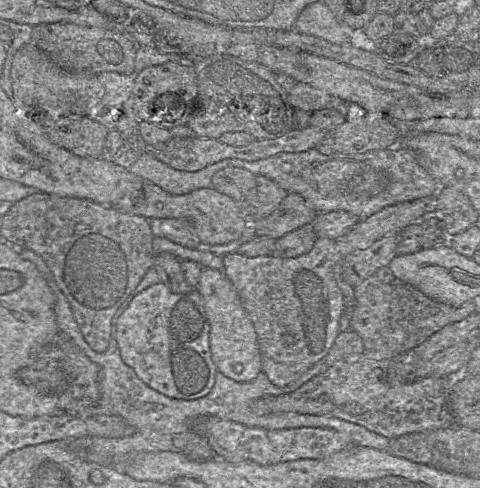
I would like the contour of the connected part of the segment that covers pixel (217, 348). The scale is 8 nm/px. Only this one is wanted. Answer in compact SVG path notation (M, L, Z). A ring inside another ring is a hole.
M204 268L197 289L210 323L210 350L217 370L237 382L255 379L262 372L257 335L232 282L222 270Z

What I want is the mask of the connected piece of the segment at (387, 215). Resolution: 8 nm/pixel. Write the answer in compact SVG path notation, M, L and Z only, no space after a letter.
M435 196L387 206L366 219L360 219L344 236L338 238L337 252L344 258L356 250L368 248L385 236L401 233L436 209Z

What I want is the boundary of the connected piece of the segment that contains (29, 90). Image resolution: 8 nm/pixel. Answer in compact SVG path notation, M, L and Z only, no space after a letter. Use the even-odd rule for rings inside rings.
M33 43L21 47L14 55L11 67L11 79L14 101L21 102L30 110L30 114L43 114L43 117L82 117L88 116L90 110L98 105L104 94L104 87L98 79L98 74L72 73L57 66L43 51Z

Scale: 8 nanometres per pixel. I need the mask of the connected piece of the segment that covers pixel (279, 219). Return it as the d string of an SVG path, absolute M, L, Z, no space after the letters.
M291 192L288 193L288 195L280 203L278 208L275 211L273 211L270 215L261 218L259 220L248 220L248 221L253 221L253 226L255 226L256 236L268 236L277 240L289 232L292 232L304 225L311 224L316 215L317 213L309 207L305 199L300 194Z

